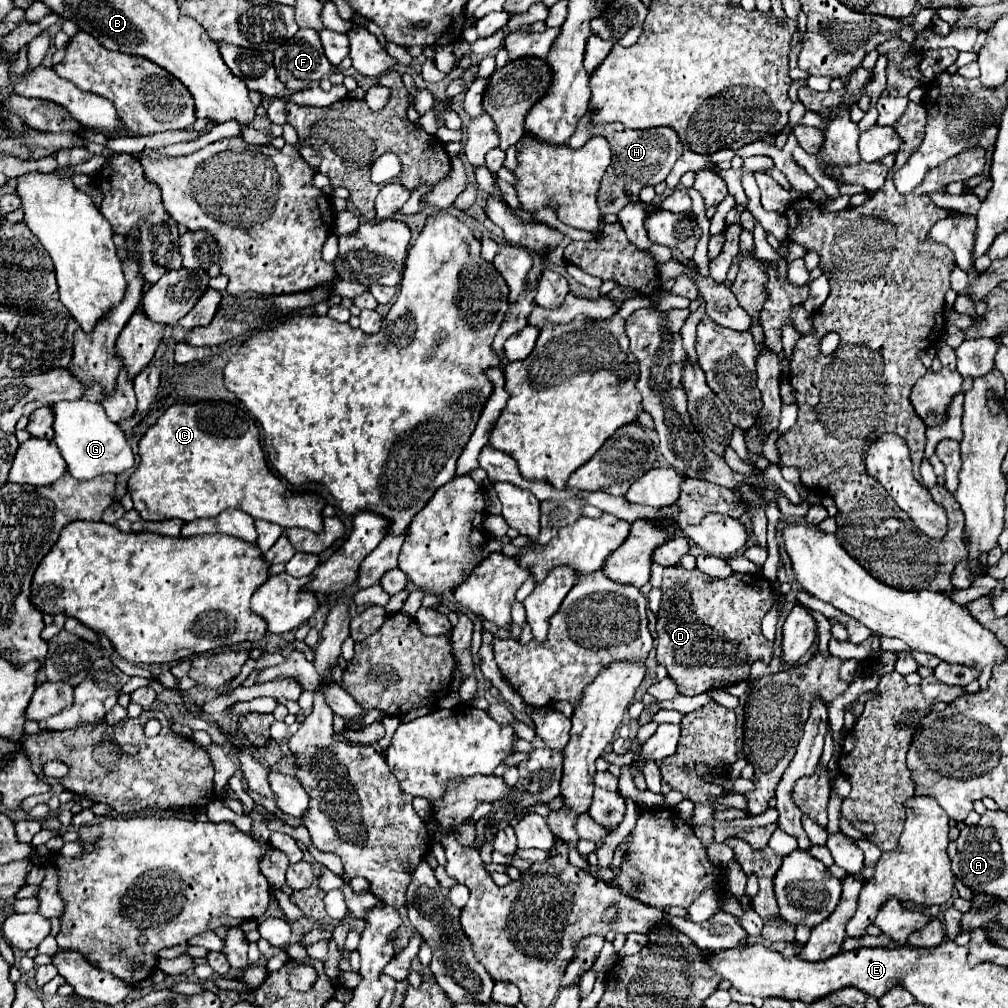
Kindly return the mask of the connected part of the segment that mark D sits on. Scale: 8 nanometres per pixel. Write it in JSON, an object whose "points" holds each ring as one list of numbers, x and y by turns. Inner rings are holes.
{"points":[[680,564,676,566,670,566,670,568,664,568,664,578,662,578,662,608,660,608,660,616,658,616,658,622,656,622,656,632,658,632,658,646,656,646,656,660,658,664,666,666,668,670,668,676,676,682,678,686,678,692,682,696,696,696,696,694,702,694,702,692,708,692,708,690,714,690,714,688,728,688,736,682,742,682,748,678,750,674,750,666,756,662,756,660,764,660,766,664,772,660,772,642,768,642,762,632,760,632,760,622,762,618,766,616,766,612,774,606,774,604,780,604,780,608,784,606,784,598,778,600,778,596,774,594,770,582,766,578,762,578,760,574,732,574,730,578,726,580,720,580,720,578,712,578,704,572,700,572,698,568,694,570,684,570]]}

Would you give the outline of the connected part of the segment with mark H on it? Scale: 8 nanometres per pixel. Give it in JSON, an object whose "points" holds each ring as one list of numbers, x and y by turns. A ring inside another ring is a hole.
{"points":[[586,112,578,120,576,132,568,140,568,146,582,146,596,134,604,136,612,150,612,164,606,170,606,176,602,178,600,190,598,190,598,206,600,206,602,214,610,214,610,212,618,214,626,204,638,202,638,192,644,186,656,186,658,182,662,182,670,174,678,156,682,156,682,152,684,152,684,146,682,146,678,134,668,126,650,128,650,130,630,130,618,122,596,124,596,122,592,122,590,112]]}

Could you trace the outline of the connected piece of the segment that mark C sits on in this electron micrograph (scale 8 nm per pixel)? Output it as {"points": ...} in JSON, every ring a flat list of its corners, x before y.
{"points":[[172,404,154,426,140,440,140,468,130,476,128,492,132,494,134,508,142,520,168,520,180,518,190,522,194,518,212,518,228,508,238,508,256,520,274,522,282,528,306,528,312,532,322,530,324,502,317,494,304,494,288,488,280,478,268,472,264,454,258,442,258,428,248,418,248,412,230,404]]}

